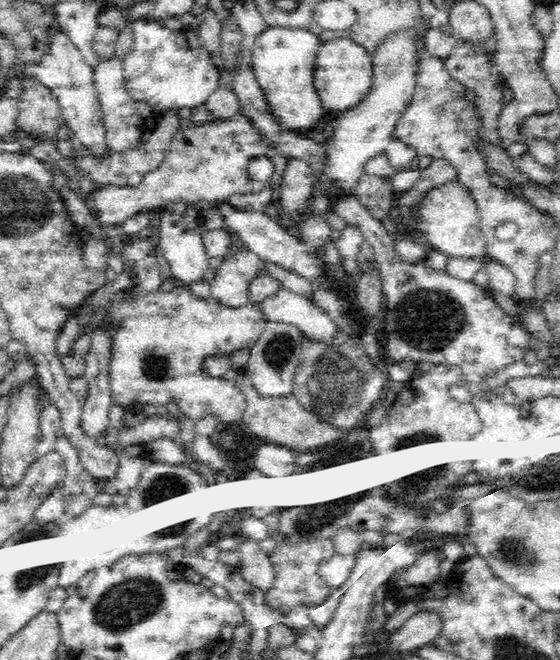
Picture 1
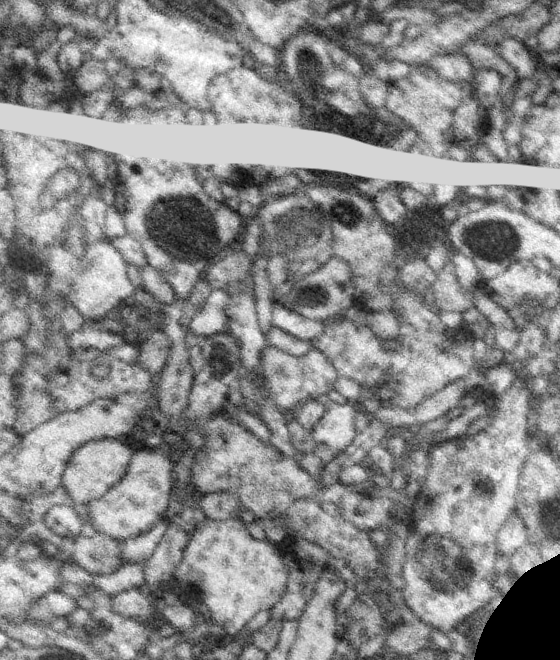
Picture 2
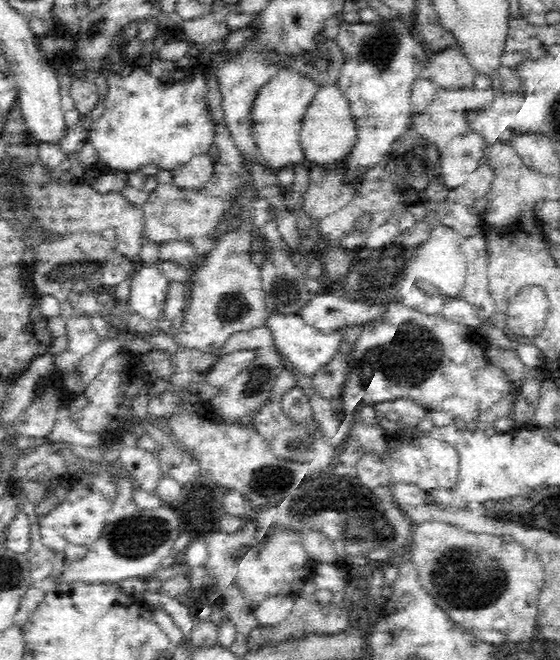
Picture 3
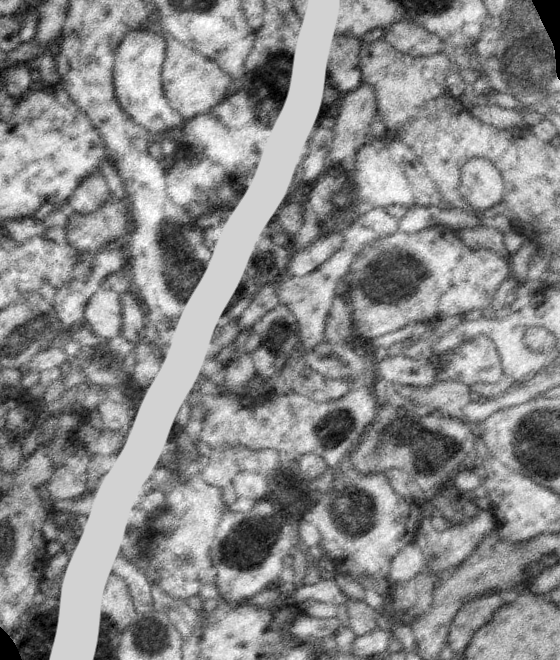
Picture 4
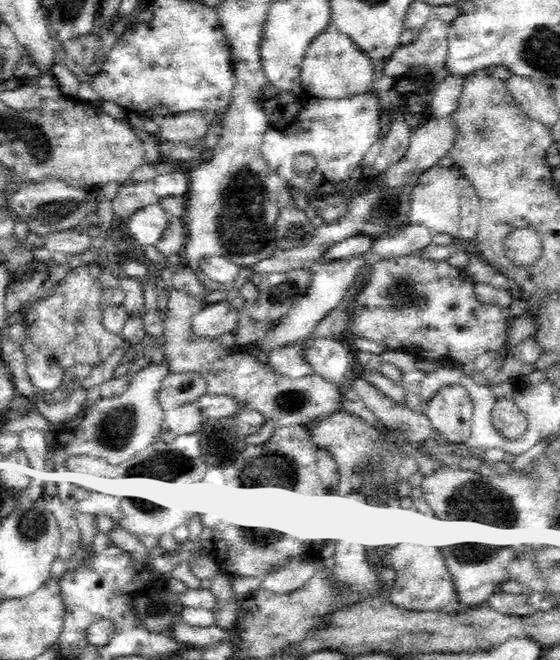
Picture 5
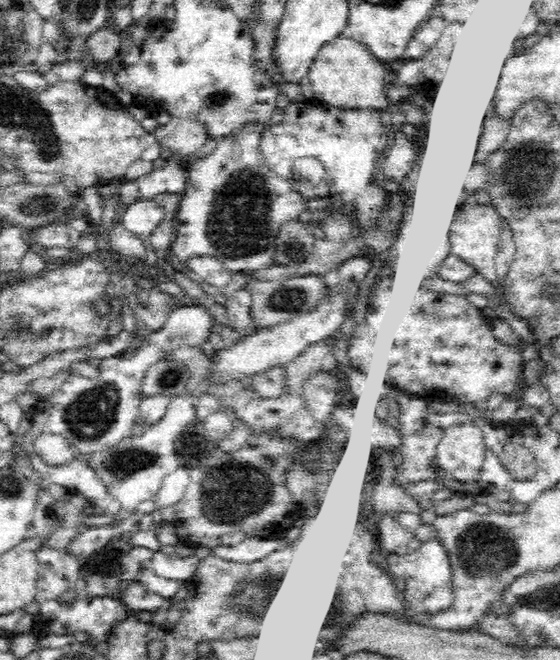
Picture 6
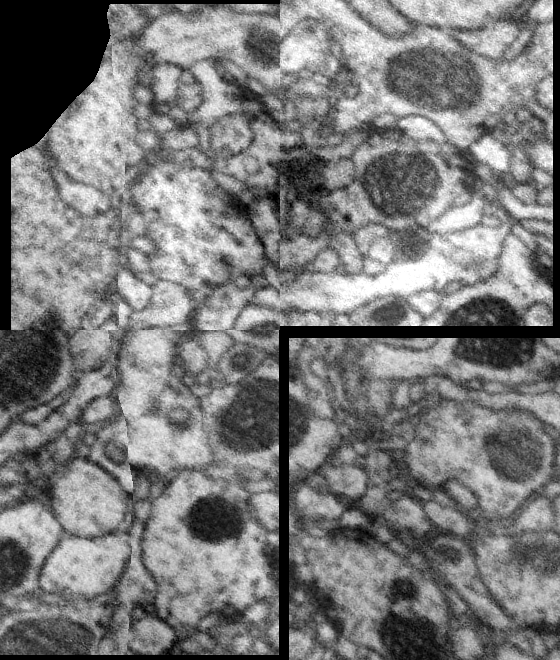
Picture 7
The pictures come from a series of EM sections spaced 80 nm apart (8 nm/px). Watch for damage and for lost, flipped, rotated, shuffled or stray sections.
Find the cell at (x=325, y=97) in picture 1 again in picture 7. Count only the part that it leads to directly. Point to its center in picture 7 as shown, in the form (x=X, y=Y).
(x=87, y=502)

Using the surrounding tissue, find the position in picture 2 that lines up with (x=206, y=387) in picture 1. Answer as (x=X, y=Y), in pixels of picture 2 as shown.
(x=398, y=304)

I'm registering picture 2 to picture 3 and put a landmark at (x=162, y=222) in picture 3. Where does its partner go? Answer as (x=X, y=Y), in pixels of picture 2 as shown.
(x=283, y=482)

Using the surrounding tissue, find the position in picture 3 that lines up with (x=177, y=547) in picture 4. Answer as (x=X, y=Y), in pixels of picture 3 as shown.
(x=73, y=504)

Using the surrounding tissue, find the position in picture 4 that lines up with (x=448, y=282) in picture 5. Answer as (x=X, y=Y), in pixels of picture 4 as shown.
(x=430, y=249)

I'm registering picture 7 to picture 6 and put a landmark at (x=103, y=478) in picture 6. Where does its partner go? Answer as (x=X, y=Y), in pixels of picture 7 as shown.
(x=507, y=268)

